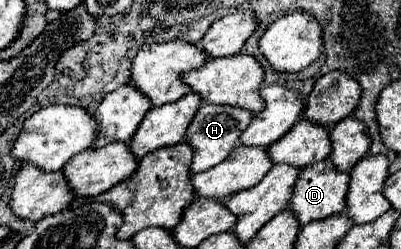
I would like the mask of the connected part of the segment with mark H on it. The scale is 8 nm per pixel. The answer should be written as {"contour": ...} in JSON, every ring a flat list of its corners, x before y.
{"contour":[[204,104,200,106,200,110,196,112,196,116,192,118,188,130,186,130,186,142,192,148,192,164,190,164,190,172,198,174,204,172,208,168,212,168,214,164,220,164,230,150,238,144,238,136,242,134,242,130,250,124,250,120,254,118,252,112,242,110,242,108,232,108,232,106,214,106,214,104]]}

